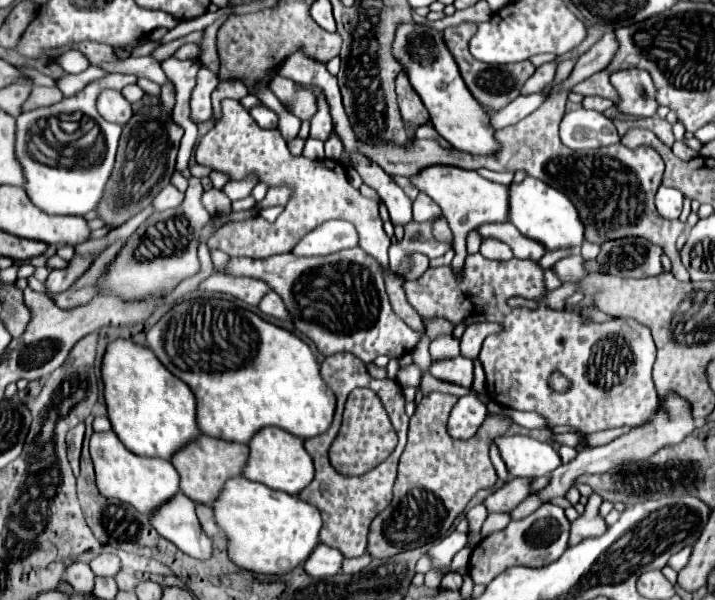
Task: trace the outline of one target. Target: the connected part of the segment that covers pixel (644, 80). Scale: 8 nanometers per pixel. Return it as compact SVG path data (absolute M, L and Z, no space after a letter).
M627 68L617 70L609 76L611 86L619 94L619 102L615 104L621 114L647 118L657 112L657 88L647 70L641 68Z

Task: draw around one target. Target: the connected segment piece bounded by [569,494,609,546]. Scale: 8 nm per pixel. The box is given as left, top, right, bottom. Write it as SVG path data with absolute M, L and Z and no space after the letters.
M593 494L585 506L585 512L571 522L571 534L569 534L569 546L575 546L577 542L583 542L585 538L595 538L605 534L605 530L609 528L605 524L605 520L599 514L599 506L601 506L601 496Z

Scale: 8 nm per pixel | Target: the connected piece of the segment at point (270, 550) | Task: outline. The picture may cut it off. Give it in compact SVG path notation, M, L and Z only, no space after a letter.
M245 476L229 478L229 482L225 482L225 490L221 490L221 494L217 496L217 502L211 506L217 518L217 526L227 538L229 560L233 560L237 566L245 570L261 572L261 574L287 574L295 566L303 564L319 542L321 514L317 508L309 506L307 502L301 502L297 496L291 496L287 492L279 492L263 484L251 482Z

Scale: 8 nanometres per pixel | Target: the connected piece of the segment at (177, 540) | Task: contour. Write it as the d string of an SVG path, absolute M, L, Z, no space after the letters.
M181 492L169 498L153 518L149 518L151 526L157 532L173 542L177 548L187 552L193 558L209 558L211 556L211 540L201 530L199 520L195 516L195 504Z

